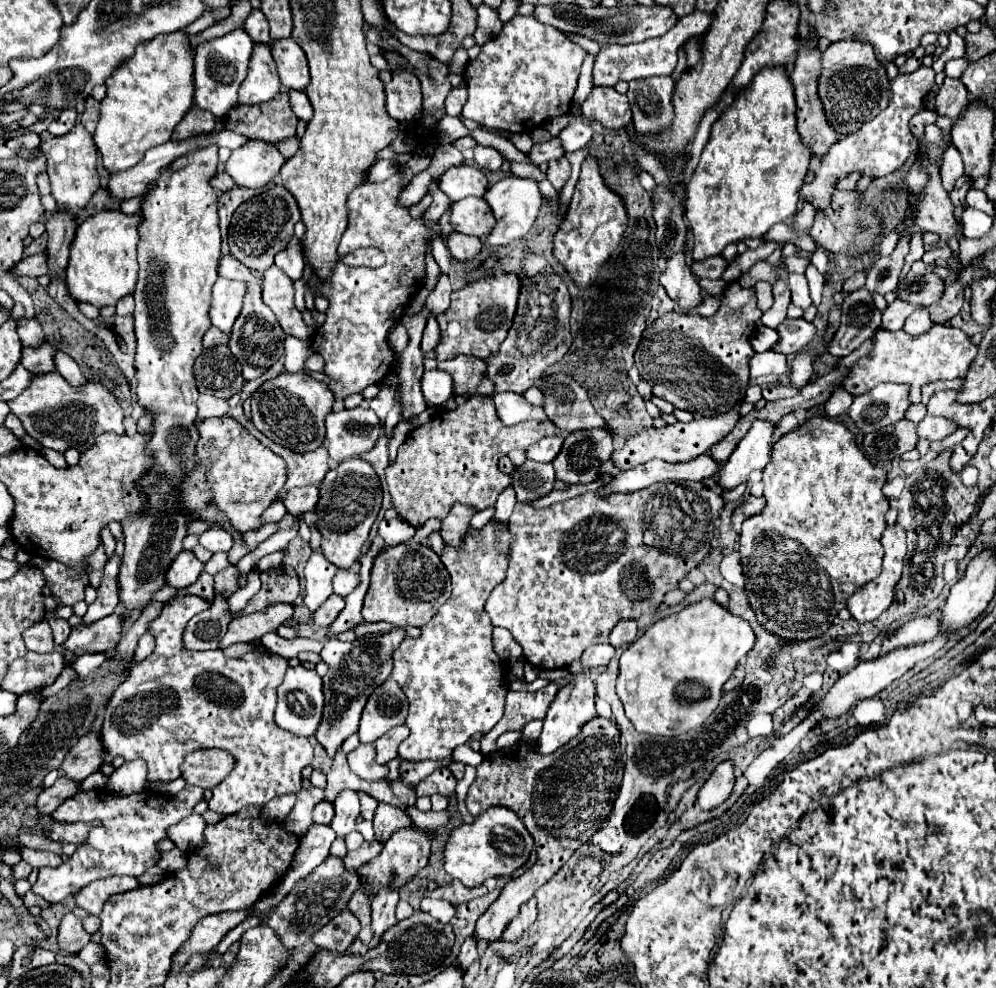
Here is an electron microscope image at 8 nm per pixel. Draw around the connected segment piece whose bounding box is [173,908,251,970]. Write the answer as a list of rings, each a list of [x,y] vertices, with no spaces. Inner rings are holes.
[[[249,908],[245,912],[219,912],[219,914],[211,914],[211,916],[205,916],[201,918],[187,942],[177,950],[177,956],[173,956],[173,970],[179,970],[187,964],[187,960],[193,956],[193,954],[207,954],[213,950],[213,946],[219,944],[219,940],[231,930],[235,928],[239,922],[243,922],[247,916],[249,916]]]

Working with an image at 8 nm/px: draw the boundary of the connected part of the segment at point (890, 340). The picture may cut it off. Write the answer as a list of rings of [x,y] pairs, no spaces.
[[[933,324],[925,334],[911,336],[903,330],[887,332],[877,330],[873,336],[873,348],[869,354],[859,358],[853,366],[847,368],[841,384],[853,396],[867,392],[869,388],[877,386],[879,382],[895,382],[895,384],[909,384],[911,386],[911,402],[921,402],[921,386],[937,380],[955,380],[967,374],[969,364],[977,356],[977,346],[969,342],[959,328]]]

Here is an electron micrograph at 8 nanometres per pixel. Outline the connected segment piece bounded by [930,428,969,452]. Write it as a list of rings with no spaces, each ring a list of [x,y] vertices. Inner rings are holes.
[[[958,428],[953,434],[945,437],[943,440],[932,442],[930,447],[935,451],[939,451],[940,448],[942,452],[946,451],[954,445],[962,442],[968,433],[969,429]]]

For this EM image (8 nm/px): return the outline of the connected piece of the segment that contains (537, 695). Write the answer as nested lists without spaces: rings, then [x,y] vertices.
[[[549,682],[545,688],[541,688],[537,692],[513,692],[513,690],[509,690],[505,714],[499,720],[499,724],[489,734],[483,736],[481,752],[487,756],[489,750],[495,750],[495,740],[499,734],[503,734],[507,730],[523,730],[523,726],[527,722],[537,720],[537,718],[543,720],[557,690],[559,690],[557,682]]]

